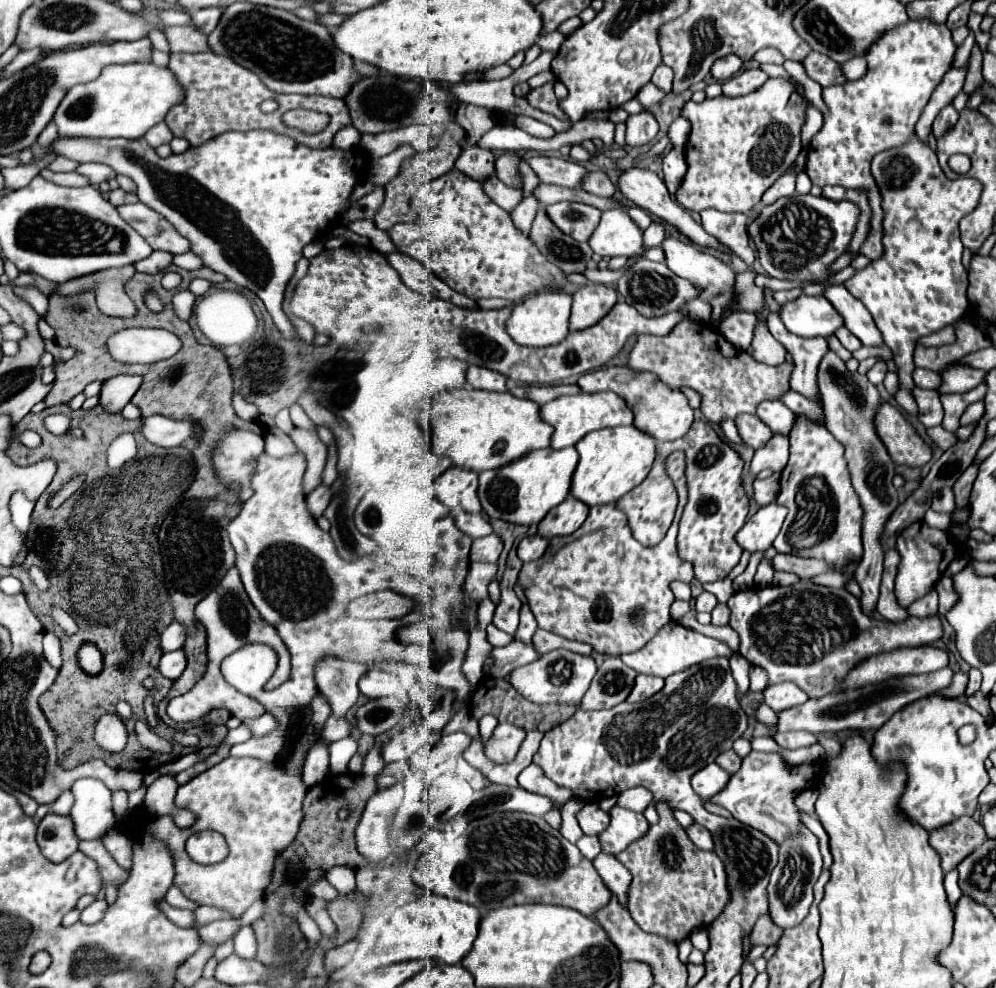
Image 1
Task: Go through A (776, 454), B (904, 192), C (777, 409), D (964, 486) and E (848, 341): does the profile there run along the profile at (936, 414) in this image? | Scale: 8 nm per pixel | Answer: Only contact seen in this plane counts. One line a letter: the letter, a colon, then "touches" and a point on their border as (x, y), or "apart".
A: apart
B: touches (914, 399)
C: apart
D: apart
E: apart

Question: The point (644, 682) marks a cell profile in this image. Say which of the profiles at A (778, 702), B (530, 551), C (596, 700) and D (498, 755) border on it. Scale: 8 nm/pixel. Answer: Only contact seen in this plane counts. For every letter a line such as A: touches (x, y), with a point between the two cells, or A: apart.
A: apart
B: apart
C: touches (632, 687)
D: apart

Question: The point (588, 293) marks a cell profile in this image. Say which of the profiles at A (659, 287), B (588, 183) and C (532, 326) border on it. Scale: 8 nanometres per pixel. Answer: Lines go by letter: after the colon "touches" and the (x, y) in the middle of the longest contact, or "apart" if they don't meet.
A: touches (617, 291)
B: apart
C: touches (570, 311)

